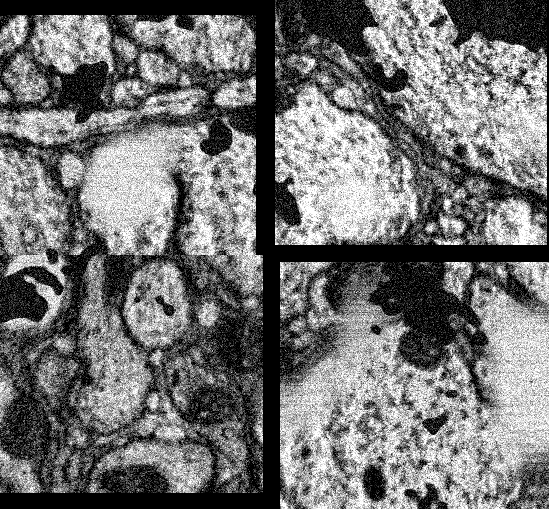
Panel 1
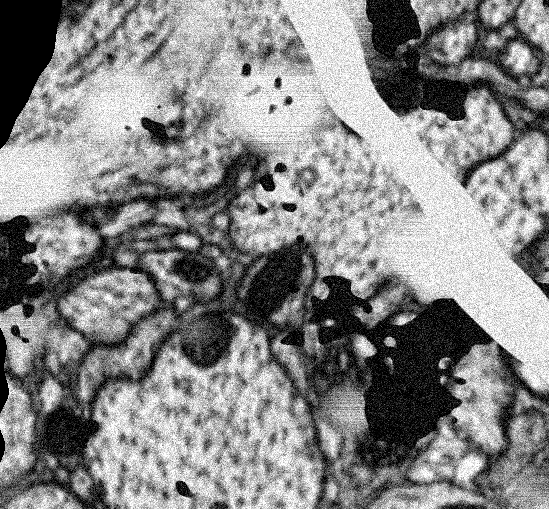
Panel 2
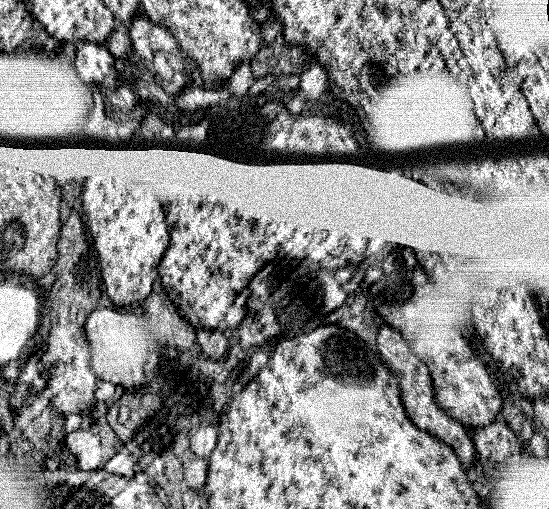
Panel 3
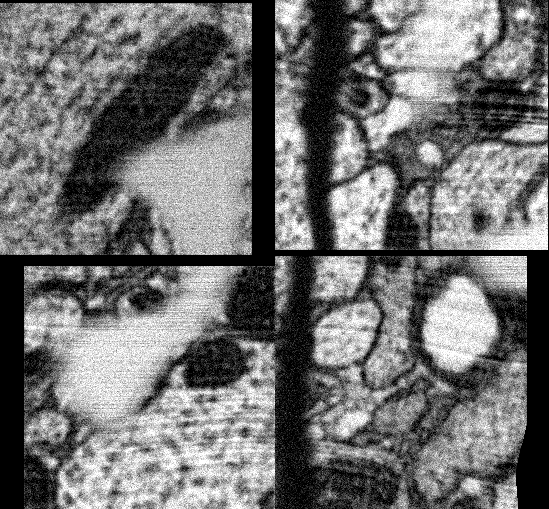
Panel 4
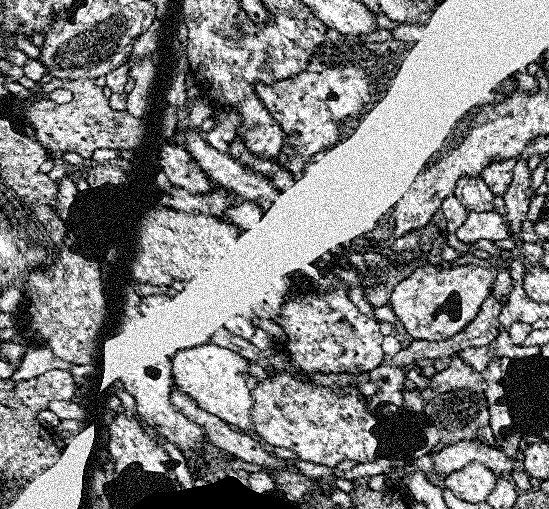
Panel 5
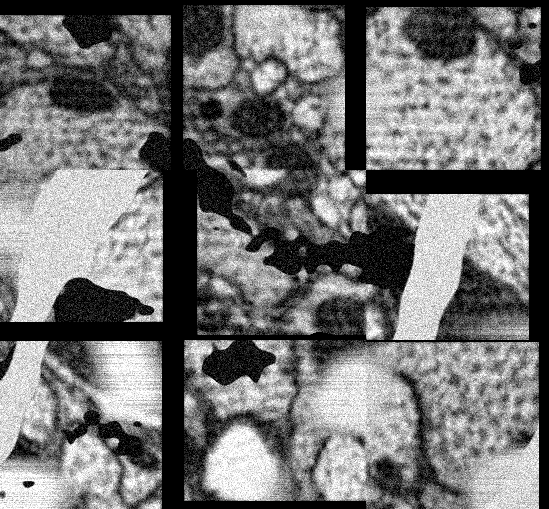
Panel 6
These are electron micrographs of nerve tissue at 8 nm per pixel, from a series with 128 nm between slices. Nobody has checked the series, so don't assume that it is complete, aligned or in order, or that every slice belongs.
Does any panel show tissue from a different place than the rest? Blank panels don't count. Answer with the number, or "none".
5

